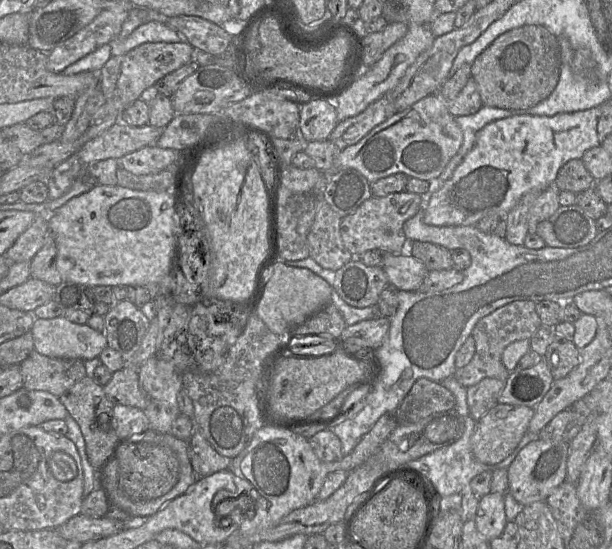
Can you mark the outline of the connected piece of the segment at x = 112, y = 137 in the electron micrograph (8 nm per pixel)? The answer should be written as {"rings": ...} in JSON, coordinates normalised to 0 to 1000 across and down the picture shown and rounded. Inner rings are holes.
{"rings":[[[191,222],[163,248],[141,259],[127,275],[127,284],[142,302],[147,297],[188,290],[225,275],[235,268],[253,266],[268,233],[245,230],[212,231]]]}

